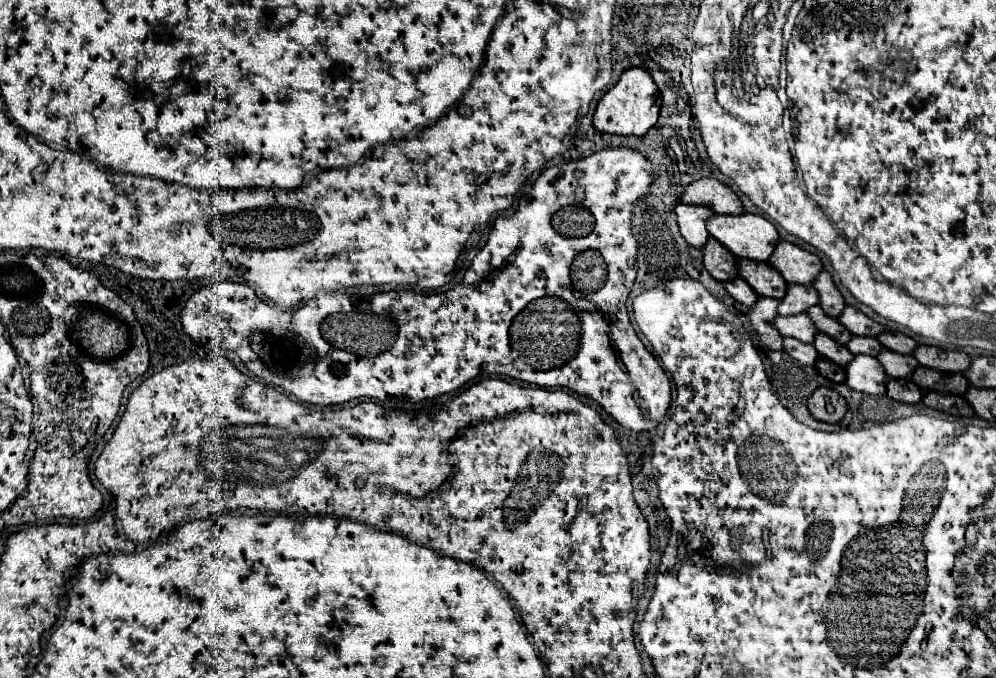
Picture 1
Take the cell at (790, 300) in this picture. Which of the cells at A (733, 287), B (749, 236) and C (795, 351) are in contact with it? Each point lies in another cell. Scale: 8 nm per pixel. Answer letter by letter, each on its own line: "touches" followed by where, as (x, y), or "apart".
A: apart
B: apart
C: apart

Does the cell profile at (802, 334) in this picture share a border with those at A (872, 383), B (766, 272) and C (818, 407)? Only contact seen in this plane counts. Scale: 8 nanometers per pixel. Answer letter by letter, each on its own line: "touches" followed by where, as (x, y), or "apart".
A: apart
B: apart
C: apart

